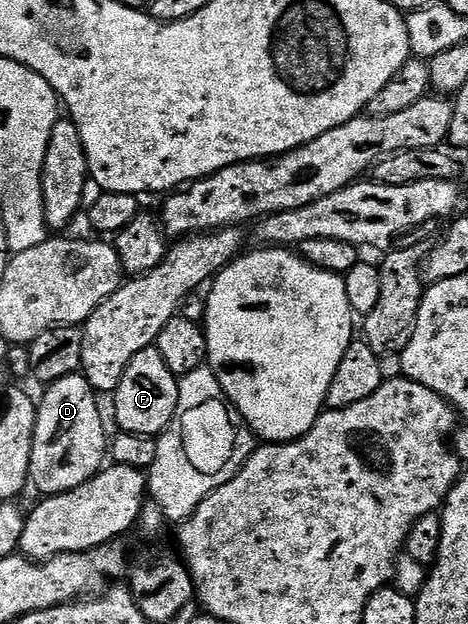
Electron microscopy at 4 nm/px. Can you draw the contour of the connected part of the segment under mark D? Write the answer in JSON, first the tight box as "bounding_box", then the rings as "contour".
{"bounding_box":[29,374,107,497],"contour":[[[78,374],[59,378],[44,389],[45,397],[37,404],[37,421],[29,463],[29,484],[41,491],[42,497],[58,496],[60,492],[83,486],[101,471],[107,460],[107,436],[101,421],[98,393]]]}

